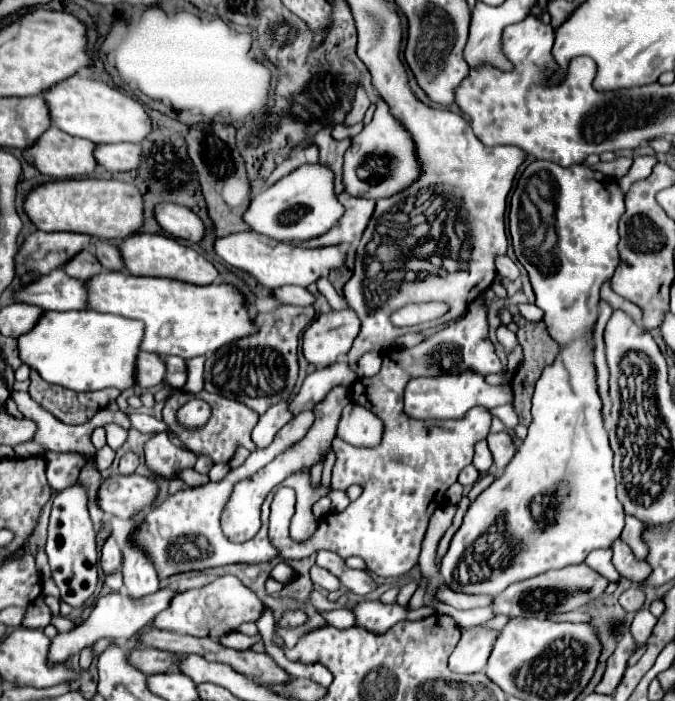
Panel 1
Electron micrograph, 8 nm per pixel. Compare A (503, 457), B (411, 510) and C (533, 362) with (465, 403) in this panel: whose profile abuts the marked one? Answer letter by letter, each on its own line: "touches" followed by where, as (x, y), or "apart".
A: apart
B: touches (436, 375)
C: touches (511, 391)

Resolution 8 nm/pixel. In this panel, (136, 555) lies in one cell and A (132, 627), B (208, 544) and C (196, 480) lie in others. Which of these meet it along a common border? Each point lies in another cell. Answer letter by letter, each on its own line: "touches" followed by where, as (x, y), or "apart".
A: touches (139, 596)
B: touches (147, 555)
C: apart

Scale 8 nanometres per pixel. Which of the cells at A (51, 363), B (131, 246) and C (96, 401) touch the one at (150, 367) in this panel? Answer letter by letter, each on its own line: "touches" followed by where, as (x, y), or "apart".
A: touches (134, 371)
B: apart
C: apart

